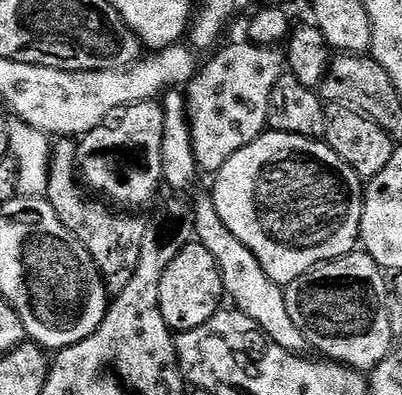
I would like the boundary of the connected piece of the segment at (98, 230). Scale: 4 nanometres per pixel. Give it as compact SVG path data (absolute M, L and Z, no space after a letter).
M60 139L53 144L46 199L54 207L58 219L62 219L69 231L84 244L86 251L90 251L109 290L119 295L130 283L130 279L134 279L134 267L138 267L138 257L142 255L142 239L148 234L149 226L146 221L144 225L142 218L132 214L135 212L117 211L103 200L87 201L84 198L85 190L78 180L77 150L77 142L72 139Z

